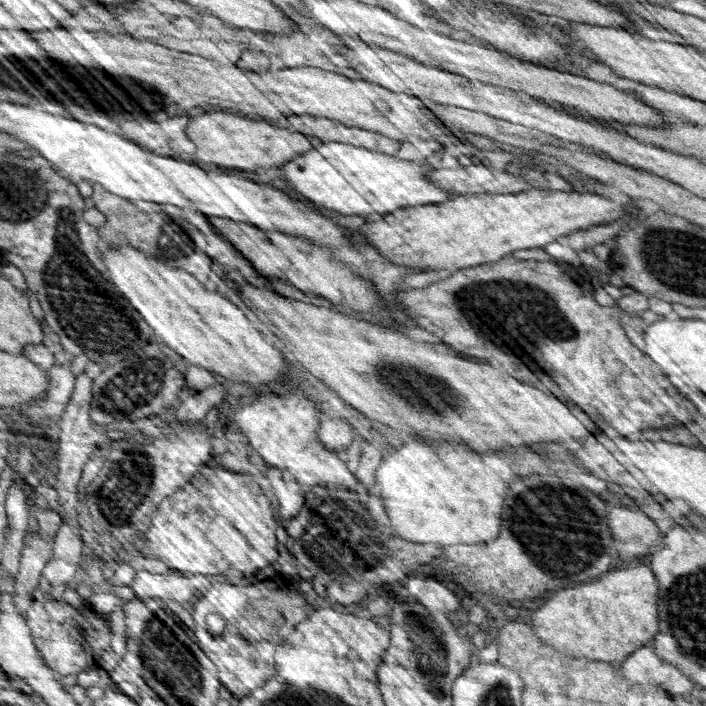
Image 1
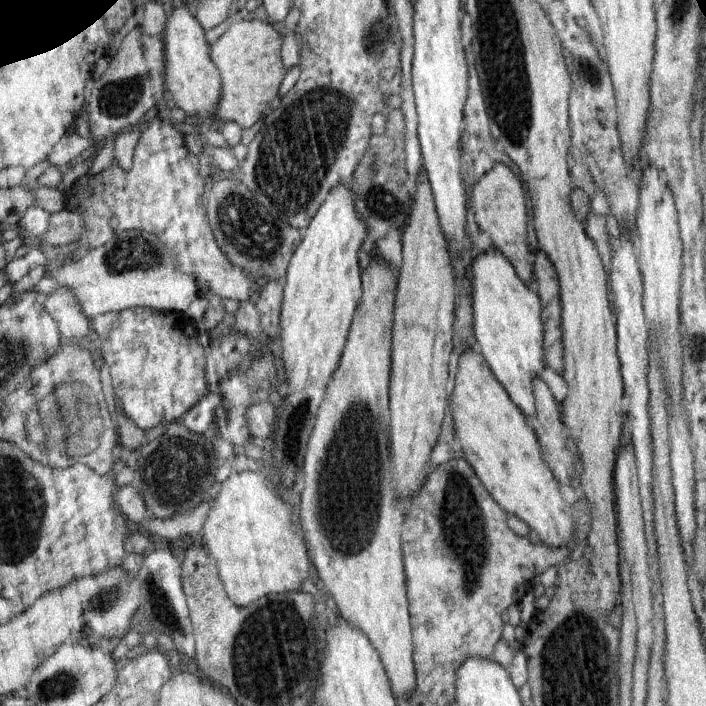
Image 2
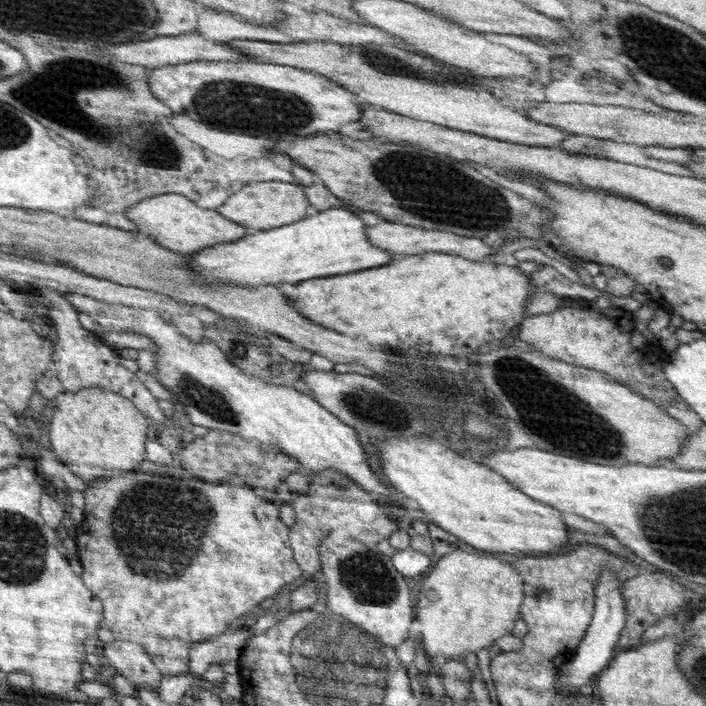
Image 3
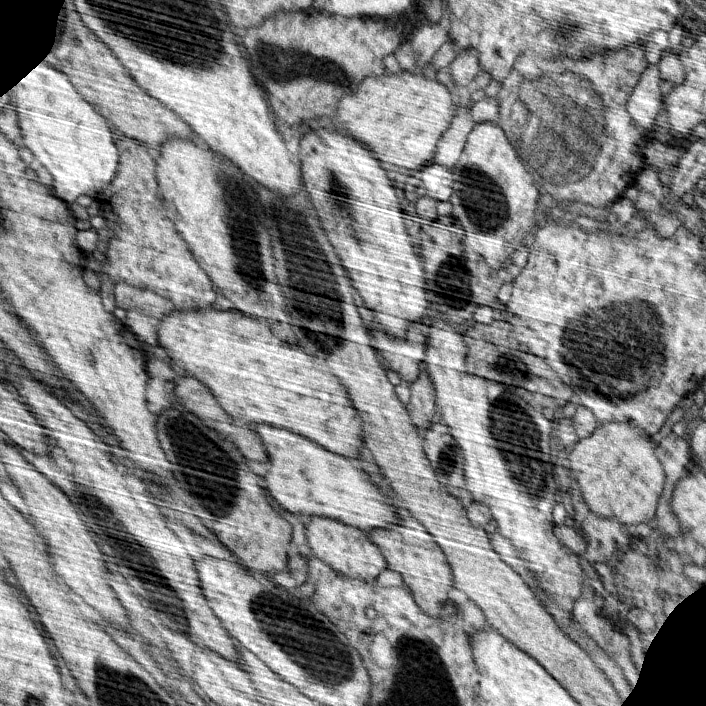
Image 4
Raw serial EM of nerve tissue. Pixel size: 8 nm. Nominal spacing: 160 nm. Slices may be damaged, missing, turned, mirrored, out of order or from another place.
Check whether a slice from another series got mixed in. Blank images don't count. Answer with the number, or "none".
none

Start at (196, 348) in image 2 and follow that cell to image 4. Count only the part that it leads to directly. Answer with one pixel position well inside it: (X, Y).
(494, 198)

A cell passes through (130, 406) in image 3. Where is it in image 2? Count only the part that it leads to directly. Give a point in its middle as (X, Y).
(247, 58)

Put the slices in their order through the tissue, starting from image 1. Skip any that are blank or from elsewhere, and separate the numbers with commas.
1, 2, 4, 3

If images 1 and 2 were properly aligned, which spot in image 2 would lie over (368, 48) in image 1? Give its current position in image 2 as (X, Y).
(651, 305)

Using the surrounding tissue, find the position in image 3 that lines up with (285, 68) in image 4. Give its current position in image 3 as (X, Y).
(598, 561)

